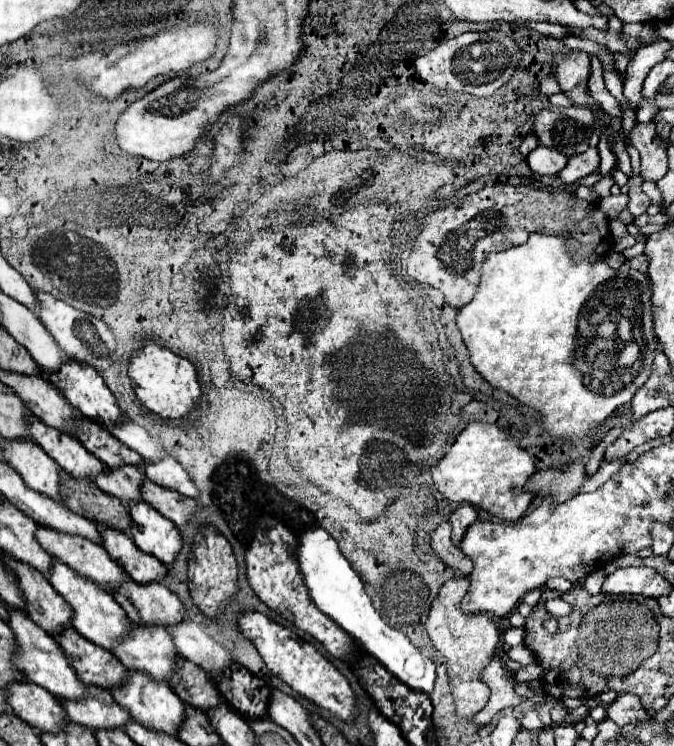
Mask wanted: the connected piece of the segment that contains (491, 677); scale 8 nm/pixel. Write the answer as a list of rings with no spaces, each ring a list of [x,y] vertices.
[[[496,657],[484,671],[482,671],[482,681],[490,687],[492,695],[486,703],[486,707],[476,713],[472,719],[480,725],[486,725],[492,721],[492,717],[506,707],[516,707],[518,703],[522,703],[520,695],[514,691],[514,683],[512,683],[512,673],[504,667],[504,663]]]

